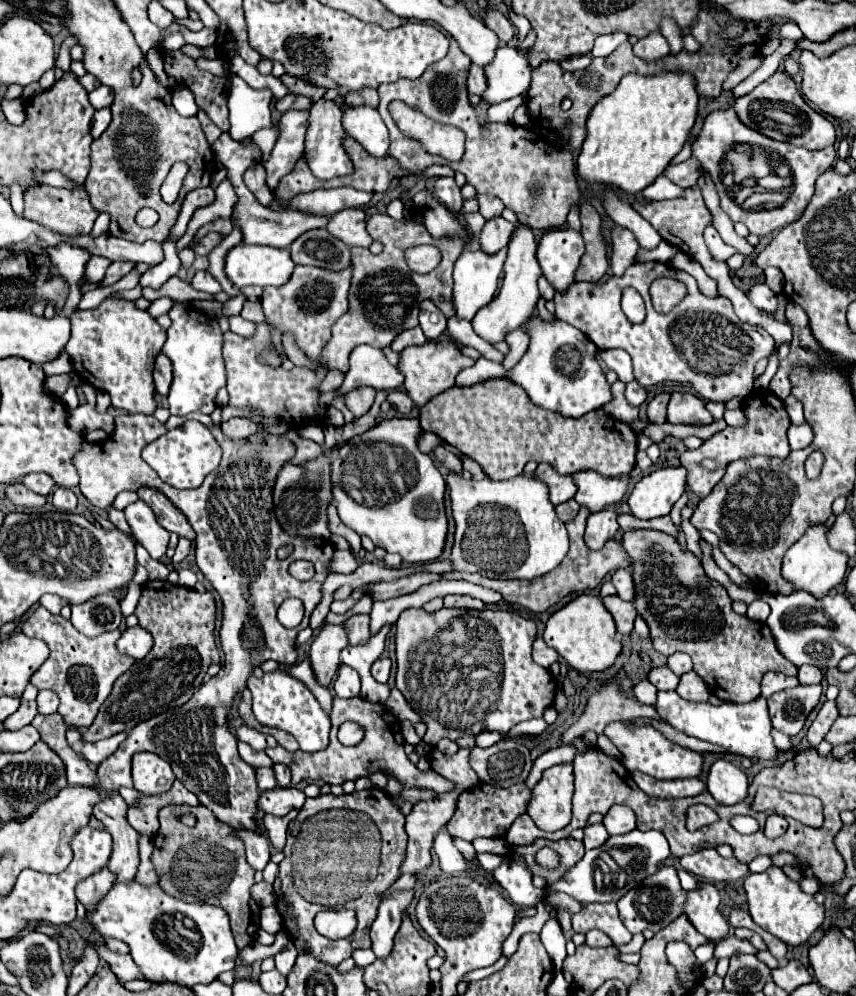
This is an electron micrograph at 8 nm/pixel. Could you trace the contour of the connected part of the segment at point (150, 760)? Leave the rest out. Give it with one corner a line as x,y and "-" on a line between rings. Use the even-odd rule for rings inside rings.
139,752
133,756
133,784
145,796
157,796
171,788
175,776
169,762
151,752

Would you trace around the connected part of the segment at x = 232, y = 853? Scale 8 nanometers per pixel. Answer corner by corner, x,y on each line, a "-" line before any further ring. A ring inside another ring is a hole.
165,806
159,812
161,828
153,836
153,854
151,862
159,876
159,888
169,896
183,902
203,902
221,906
231,918
231,930
235,936
237,948
245,948
253,942
255,932
259,930
259,912
261,906
251,896
251,886
255,884
255,870
249,868
245,860
245,848
237,836
231,834
231,828
219,822
213,812
205,806
-
181,814
195,814
195,826
185,826

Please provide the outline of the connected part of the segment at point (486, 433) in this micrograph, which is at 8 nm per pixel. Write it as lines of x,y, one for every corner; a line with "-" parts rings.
507,378
485,380
473,386
465,386
465,388
453,386
447,392
431,398
421,408
419,418
421,418
423,430
435,432
441,440
457,448
463,456
473,458
491,480
509,480
509,478
519,476
523,472
523,466
529,460
547,462
561,474
573,474
579,470
595,470
595,472
601,472
603,476
613,476
613,474
619,476
619,474
631,472
631,468
635,466
637,436
631,430
631,426
621,424
619,420
613,420
601,410
589,412
581,418
565,418
557,412
543,410
539,406
533,406
525,390

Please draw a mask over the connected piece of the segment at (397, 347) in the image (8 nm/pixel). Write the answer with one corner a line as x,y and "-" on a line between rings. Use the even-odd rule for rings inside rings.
415,326
415,328
411,328
411,330
403,330
393,342
391,342
391,350
393,352
401,352
403,348
407,348
407,346
419,346
419,344
425,344
427,342
427,338
425,338
425,334
421,332
421,328
419,326

